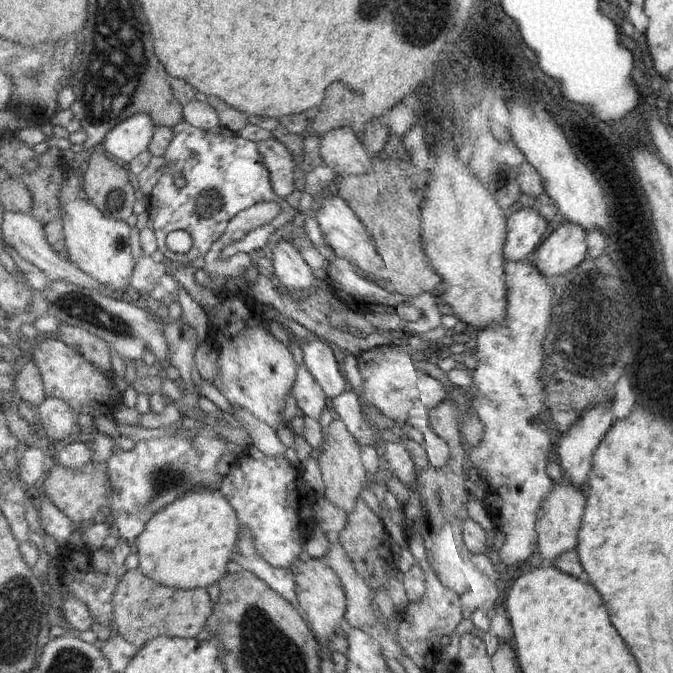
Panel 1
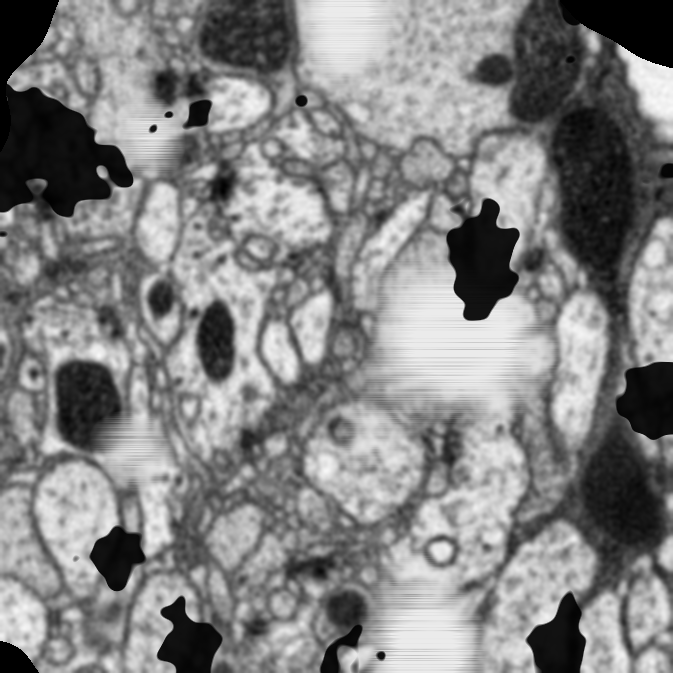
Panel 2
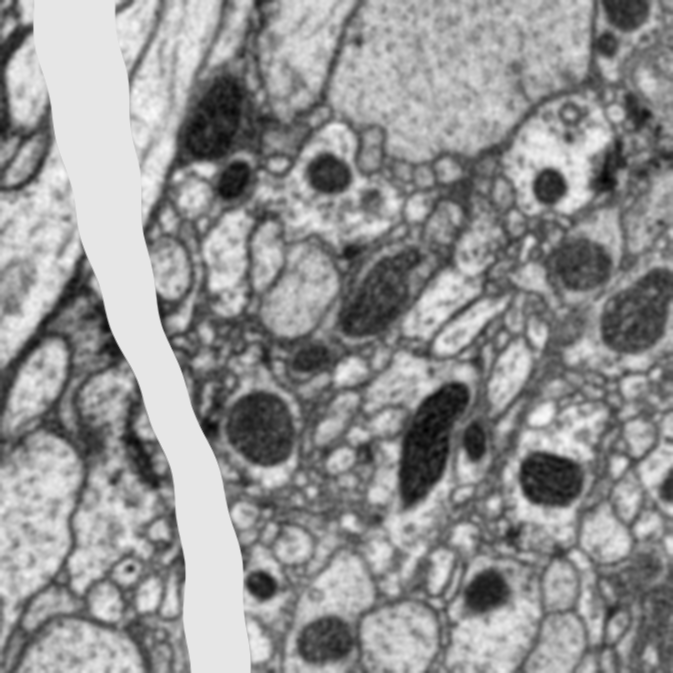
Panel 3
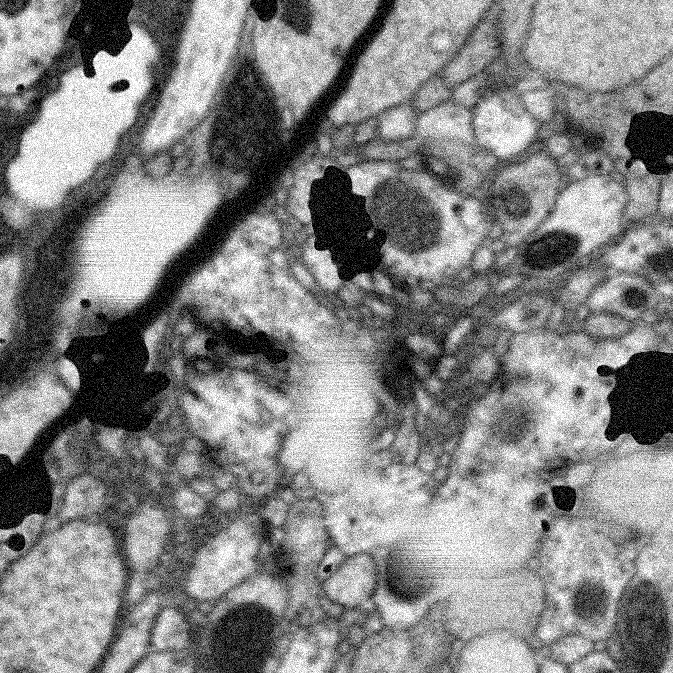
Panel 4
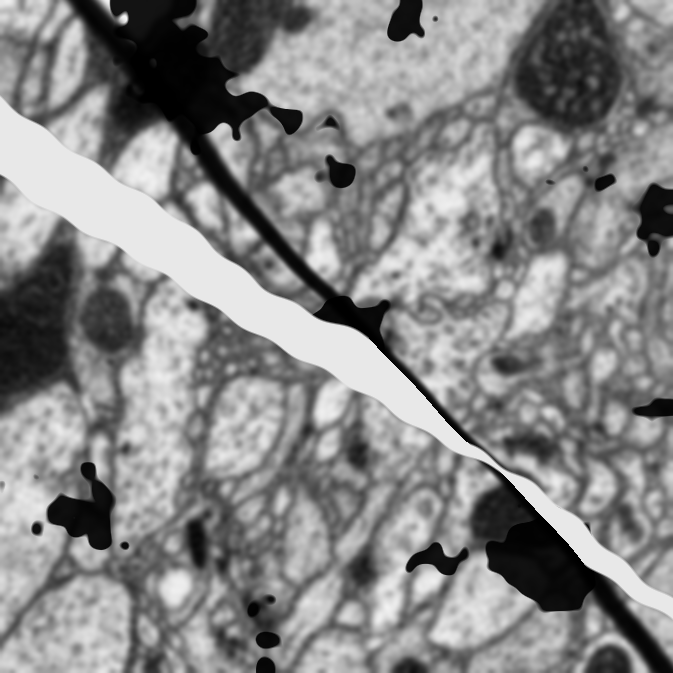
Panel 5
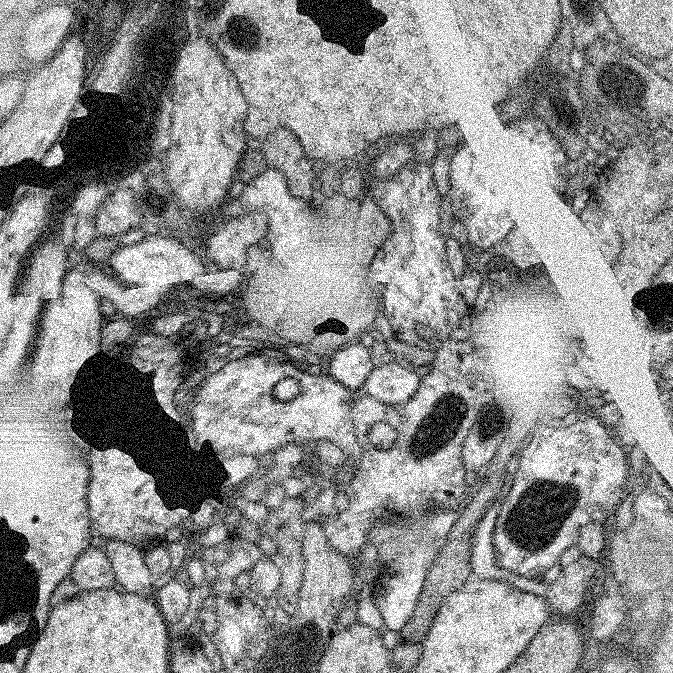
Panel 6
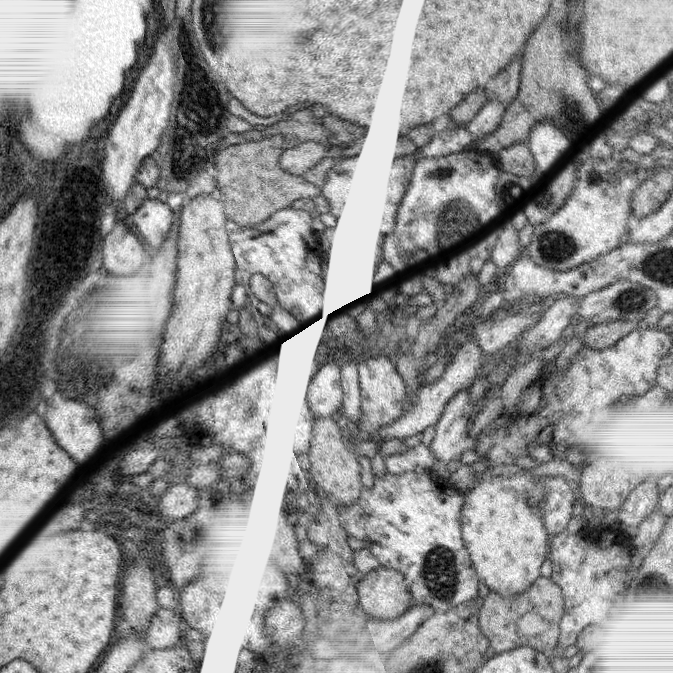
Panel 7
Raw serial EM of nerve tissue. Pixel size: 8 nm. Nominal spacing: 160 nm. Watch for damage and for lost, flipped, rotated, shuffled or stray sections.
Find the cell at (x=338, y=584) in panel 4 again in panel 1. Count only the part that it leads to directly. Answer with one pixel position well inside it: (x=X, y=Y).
(x=320, y=595)

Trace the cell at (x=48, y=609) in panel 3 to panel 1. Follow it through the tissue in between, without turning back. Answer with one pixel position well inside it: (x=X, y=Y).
(x=558, y=520)

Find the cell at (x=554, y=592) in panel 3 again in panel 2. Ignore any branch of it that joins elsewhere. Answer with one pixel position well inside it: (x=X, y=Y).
(x=20, y=407)

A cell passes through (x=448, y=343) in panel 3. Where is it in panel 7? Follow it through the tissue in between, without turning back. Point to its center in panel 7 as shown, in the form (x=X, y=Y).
(x=327, y=390)

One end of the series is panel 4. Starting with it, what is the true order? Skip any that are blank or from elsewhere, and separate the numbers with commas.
4, 7, 1, 5, 2, 6, 3

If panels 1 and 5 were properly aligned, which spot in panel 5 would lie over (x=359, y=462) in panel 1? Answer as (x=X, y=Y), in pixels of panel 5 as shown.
(x=280, y=517)

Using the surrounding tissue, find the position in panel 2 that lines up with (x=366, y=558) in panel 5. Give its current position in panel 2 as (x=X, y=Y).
(x=192, y=506)

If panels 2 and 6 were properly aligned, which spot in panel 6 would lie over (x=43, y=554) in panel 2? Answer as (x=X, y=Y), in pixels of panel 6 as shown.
(x=499, y=670)

